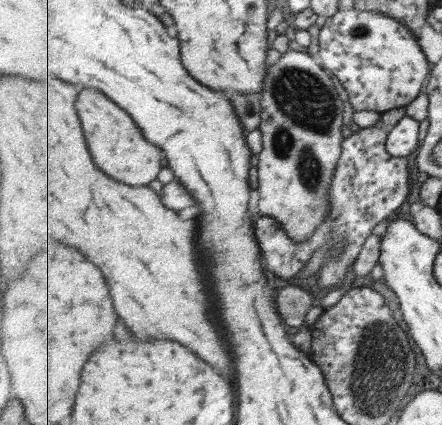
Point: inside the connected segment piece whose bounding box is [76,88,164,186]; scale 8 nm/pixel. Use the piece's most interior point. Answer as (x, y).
(119, 147)

